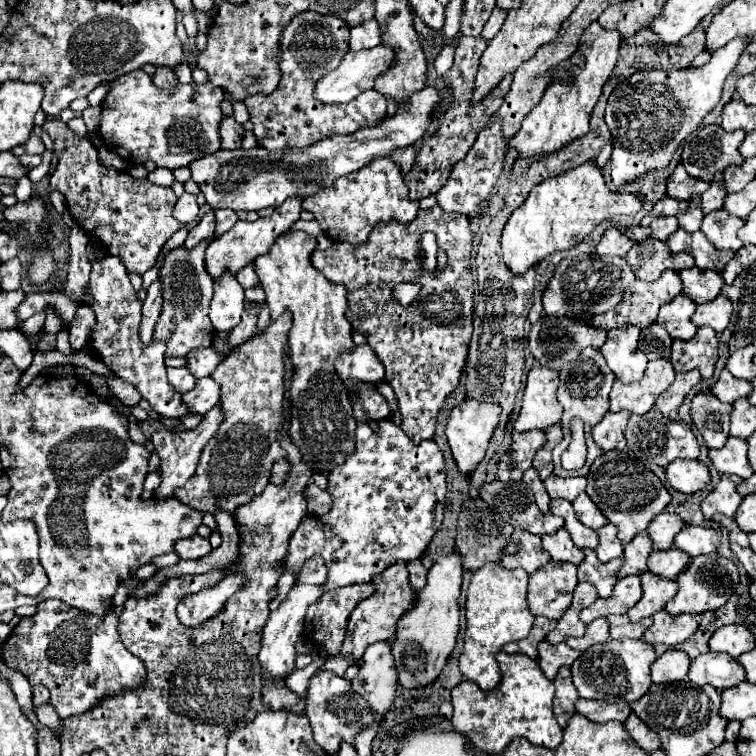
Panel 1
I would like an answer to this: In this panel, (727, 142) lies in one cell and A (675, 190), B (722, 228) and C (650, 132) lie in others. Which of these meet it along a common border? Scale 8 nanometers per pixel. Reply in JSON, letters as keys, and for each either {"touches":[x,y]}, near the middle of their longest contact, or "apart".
{"A":{"touches":[691,174]},"B":"apart","C":{"touches":[692,133]}}

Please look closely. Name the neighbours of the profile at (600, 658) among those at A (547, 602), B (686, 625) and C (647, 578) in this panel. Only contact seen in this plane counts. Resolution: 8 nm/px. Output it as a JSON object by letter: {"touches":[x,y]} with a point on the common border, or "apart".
{"A":"apart","B":{"touches":[647,642]},"C":"apart"}

